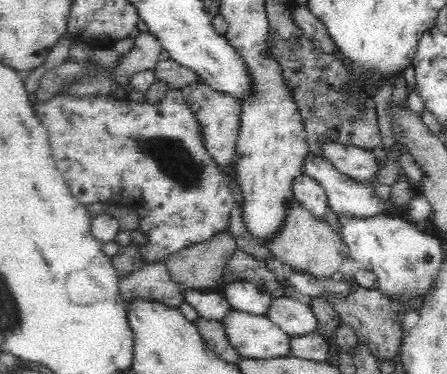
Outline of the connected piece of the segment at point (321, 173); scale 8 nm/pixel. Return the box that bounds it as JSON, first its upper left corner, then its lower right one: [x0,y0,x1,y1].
[304,152,395,219]

